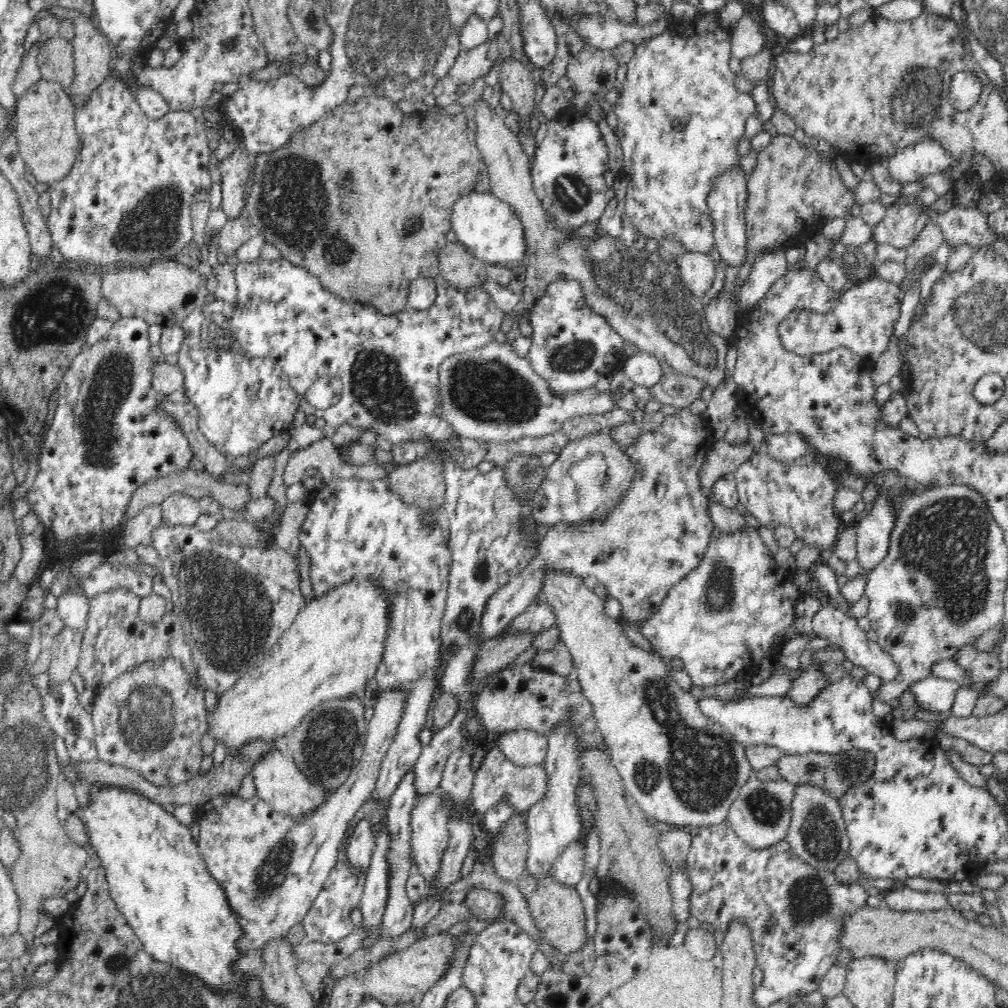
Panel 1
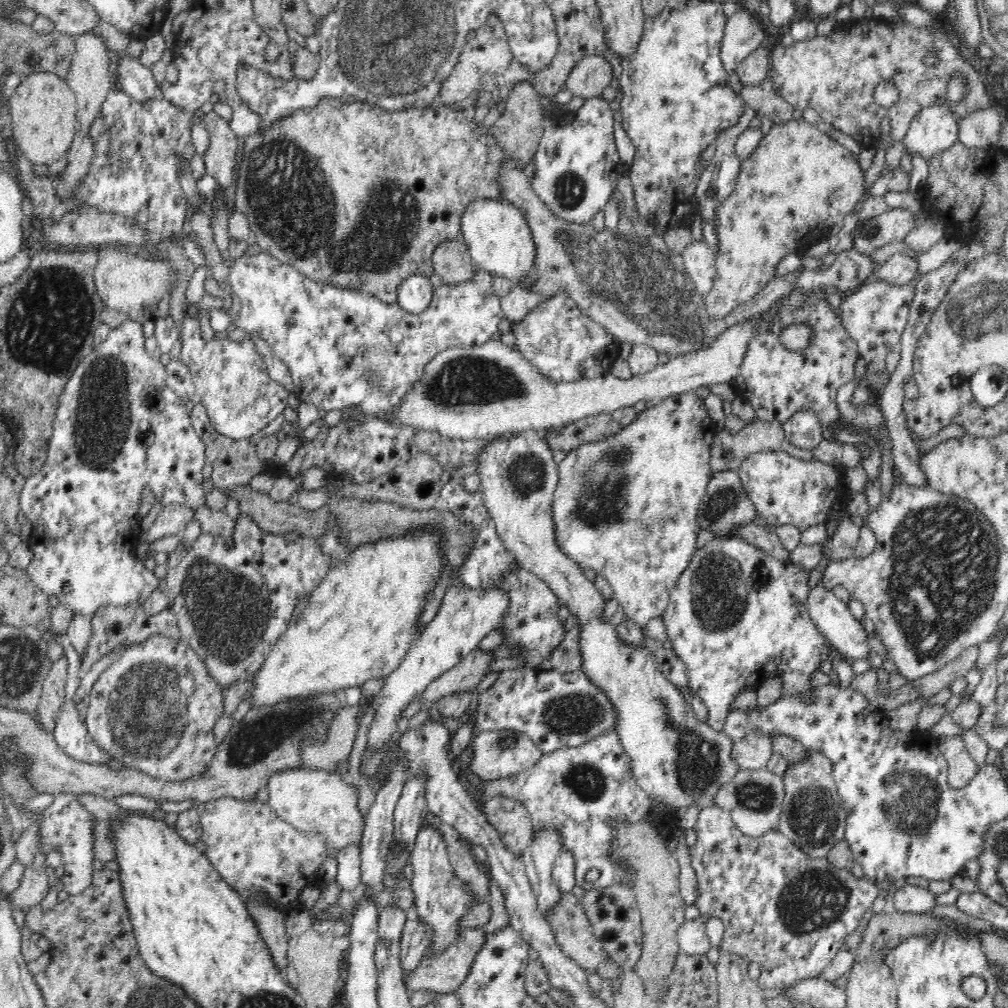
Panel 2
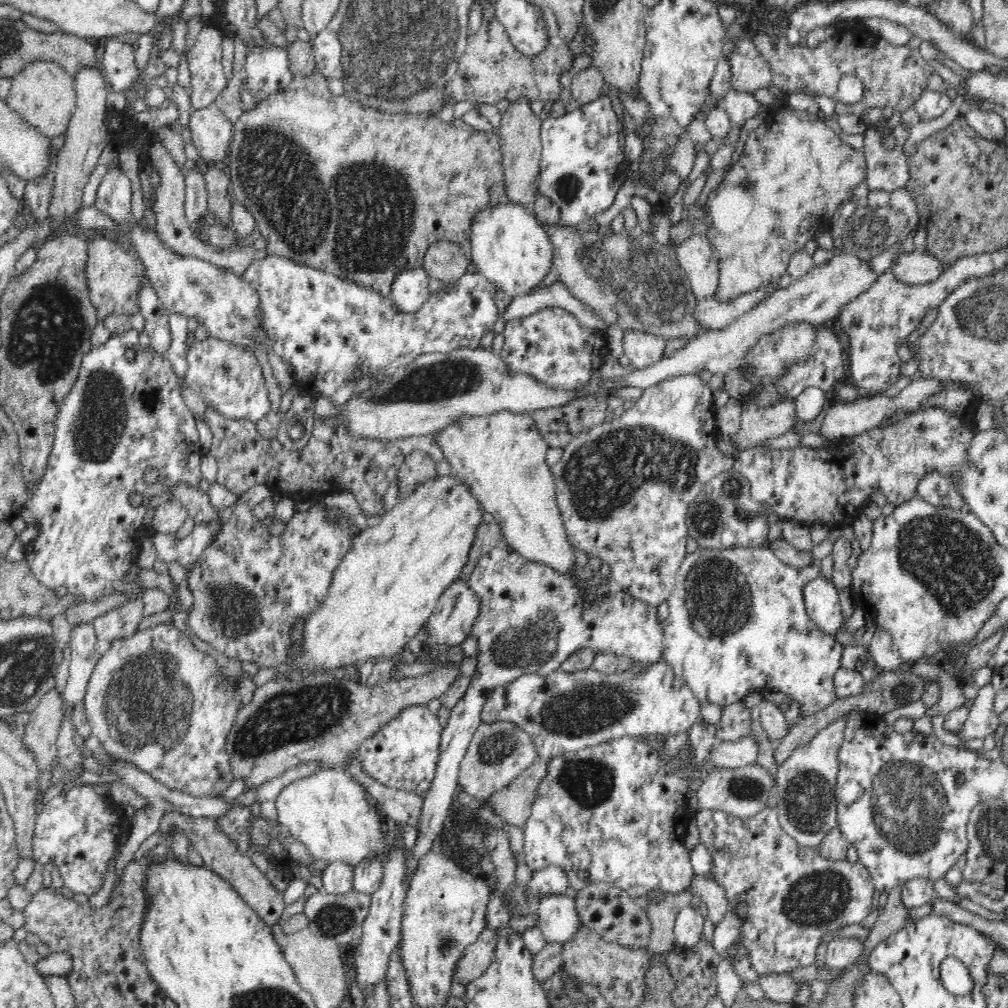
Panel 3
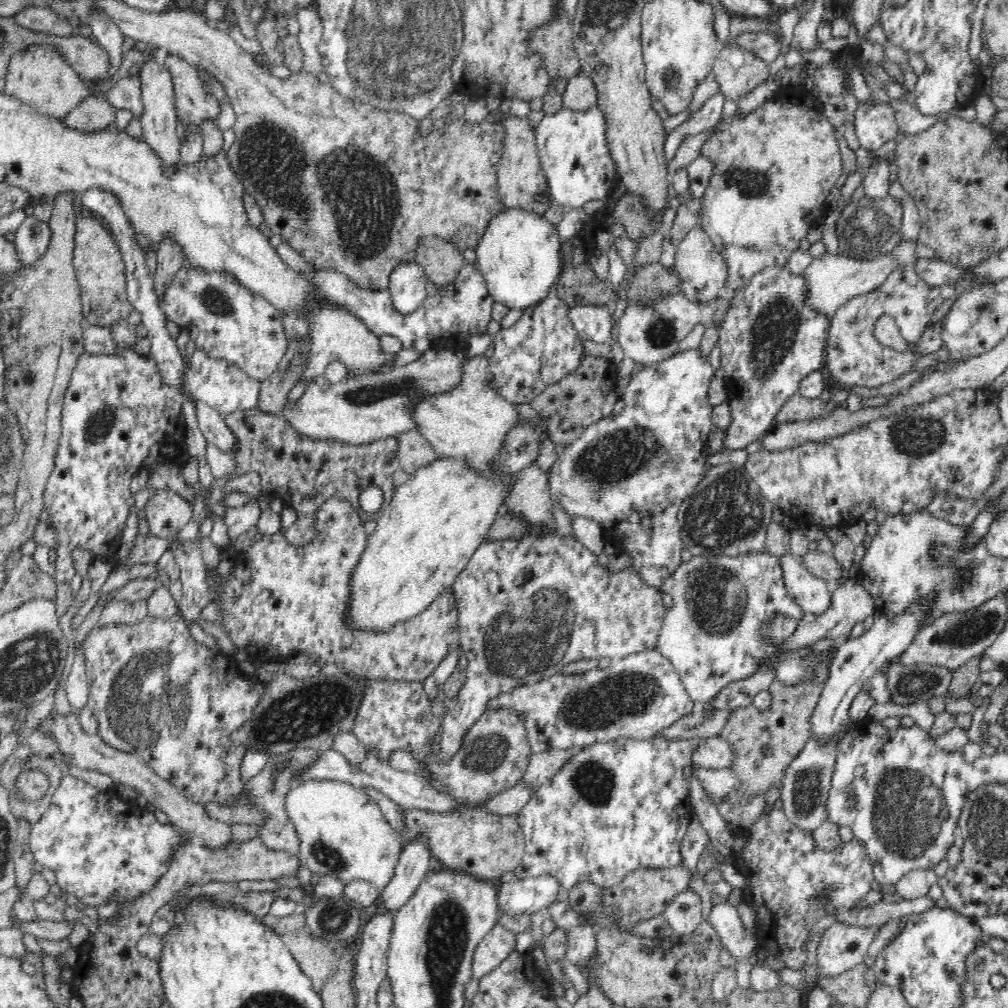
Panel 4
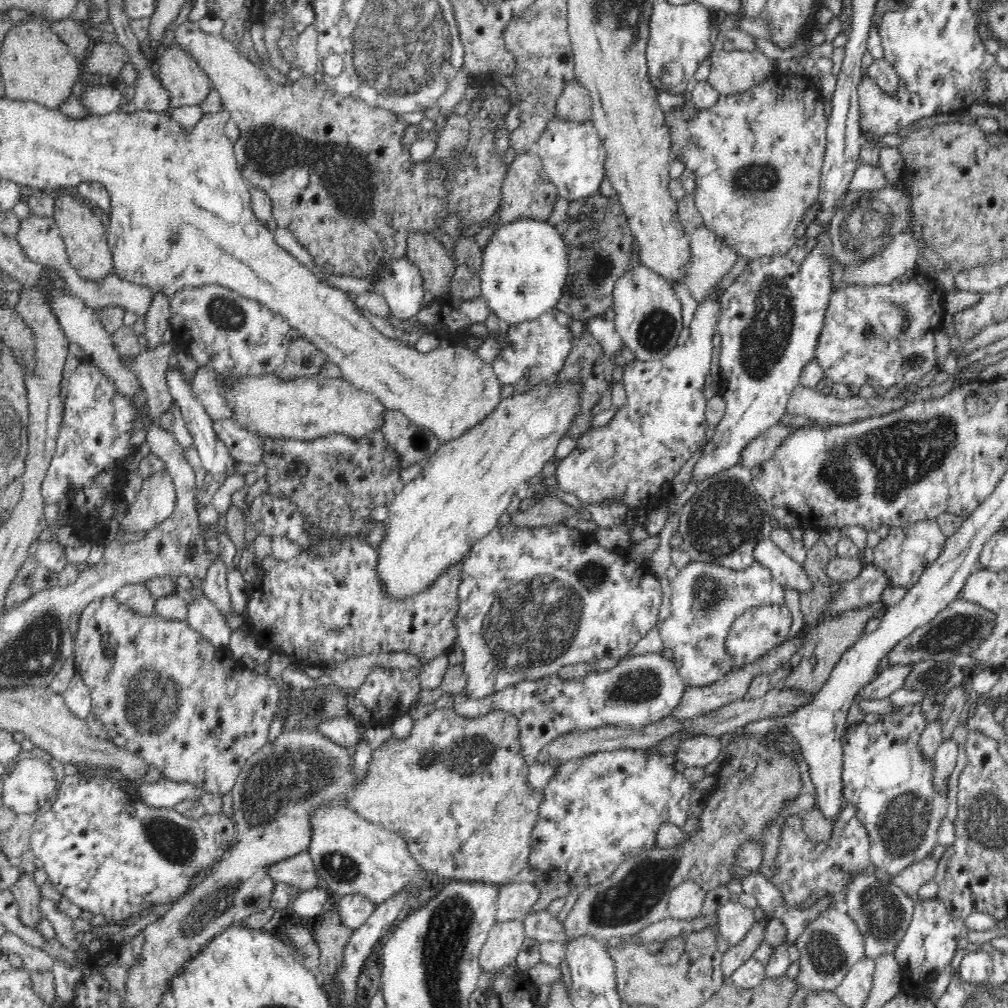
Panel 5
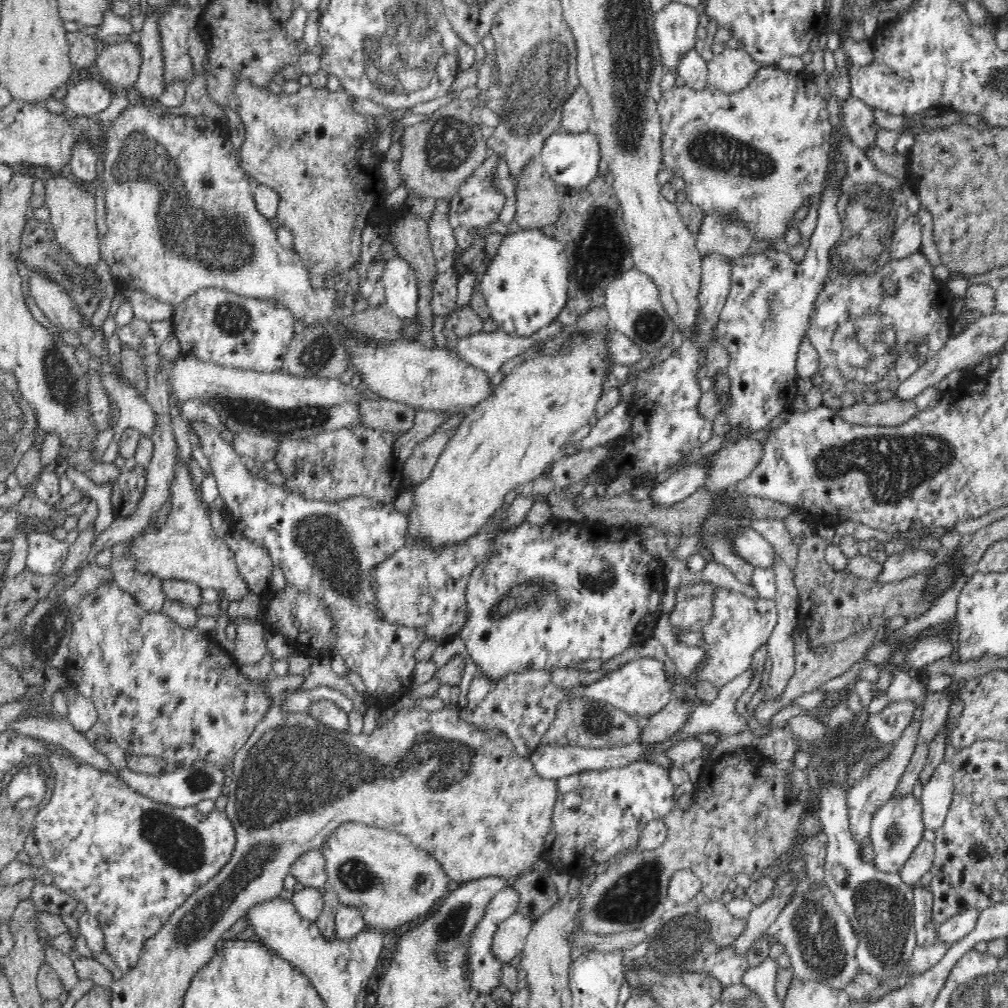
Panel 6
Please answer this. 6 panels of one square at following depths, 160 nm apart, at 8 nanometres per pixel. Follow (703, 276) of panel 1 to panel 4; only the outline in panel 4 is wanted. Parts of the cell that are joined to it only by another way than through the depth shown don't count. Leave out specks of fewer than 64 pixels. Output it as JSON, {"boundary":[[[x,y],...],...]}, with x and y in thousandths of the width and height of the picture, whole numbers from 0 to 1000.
{"boundary":[[[688,225],[671,245],[670,268],[676,277],[676,288],[682,298],[702,302],[712,295],[714,286],[720,283],[722,263],[709,247],[702,231],[695,225]]]}

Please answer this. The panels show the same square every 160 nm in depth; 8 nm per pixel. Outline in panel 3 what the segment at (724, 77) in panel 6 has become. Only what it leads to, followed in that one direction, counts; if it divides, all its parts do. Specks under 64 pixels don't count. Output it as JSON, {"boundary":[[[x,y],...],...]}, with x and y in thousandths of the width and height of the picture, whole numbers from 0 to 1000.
{"boundary":[[[732,40],[730,48],[724,54],[720,54],[720,57],[724,61],[726,88],[747,92],[765,83],[765,64],[762,64],[762,61],[750,49],[746,40]]]}

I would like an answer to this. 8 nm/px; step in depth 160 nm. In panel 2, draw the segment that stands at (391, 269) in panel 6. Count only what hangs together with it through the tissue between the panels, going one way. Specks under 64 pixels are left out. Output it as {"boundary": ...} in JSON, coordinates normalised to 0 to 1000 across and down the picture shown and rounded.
{"boundary":[[[411,272],[403,276],[394,288],[394,302],[405,311],[421,311],[429,299],[430,288],[425,275]]]}

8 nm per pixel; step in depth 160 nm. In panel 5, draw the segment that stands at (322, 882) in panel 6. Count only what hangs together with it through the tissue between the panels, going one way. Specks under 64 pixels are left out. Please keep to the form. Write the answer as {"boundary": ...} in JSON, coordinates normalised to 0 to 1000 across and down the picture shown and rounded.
{"boundary":[[[307,844],[294,846],[291,850],[270,856],[265,861],[265,868],[272,876],[282,875],[299,883],[320,878]]]}

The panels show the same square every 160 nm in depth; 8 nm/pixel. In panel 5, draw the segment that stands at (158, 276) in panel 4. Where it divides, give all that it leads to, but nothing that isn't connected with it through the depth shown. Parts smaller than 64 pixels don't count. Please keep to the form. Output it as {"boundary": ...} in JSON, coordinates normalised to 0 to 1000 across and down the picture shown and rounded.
{"boundary":[[[153,292],[151,302],[143,313],[146,347],[153,347],[155,343],[161,342],[162,332],[169,323],[169,298],[165,292]]]}

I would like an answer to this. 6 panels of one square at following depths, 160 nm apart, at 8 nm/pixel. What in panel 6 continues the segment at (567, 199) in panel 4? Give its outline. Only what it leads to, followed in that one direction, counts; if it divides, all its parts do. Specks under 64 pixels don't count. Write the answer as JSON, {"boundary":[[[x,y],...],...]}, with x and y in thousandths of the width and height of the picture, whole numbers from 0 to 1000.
{"boundary":[[[585,129],[575,133],[567,133],[563,130],[549,130],[541,138],[540,145],[537,146],[533,157],[544,170],[544,174],[554,185],[562,188],[575,188],[583,185],[593,174],[593,161],[595,161],[595,146],[591,134]]]}

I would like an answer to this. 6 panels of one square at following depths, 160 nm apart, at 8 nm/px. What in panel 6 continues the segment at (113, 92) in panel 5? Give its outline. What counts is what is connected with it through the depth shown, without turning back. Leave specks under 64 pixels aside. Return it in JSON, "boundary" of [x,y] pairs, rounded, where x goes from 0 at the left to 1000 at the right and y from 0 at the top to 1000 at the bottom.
{"boundary":[[[76,74],[66,83],[67,91],[62,99],[73,113],[94,116],[107,107],[112,92],[103,82],[89,74]]]}

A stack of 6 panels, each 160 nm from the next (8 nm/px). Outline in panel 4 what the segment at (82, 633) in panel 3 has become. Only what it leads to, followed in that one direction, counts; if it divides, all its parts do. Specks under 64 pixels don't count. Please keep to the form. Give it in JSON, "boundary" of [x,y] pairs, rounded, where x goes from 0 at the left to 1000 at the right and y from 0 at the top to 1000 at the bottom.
{"boundary":[[[76,643],[74,654],[64,679],[65,691],[74,706],[85,700],[88,691],[88,675],[83,656],[83,644]]]}

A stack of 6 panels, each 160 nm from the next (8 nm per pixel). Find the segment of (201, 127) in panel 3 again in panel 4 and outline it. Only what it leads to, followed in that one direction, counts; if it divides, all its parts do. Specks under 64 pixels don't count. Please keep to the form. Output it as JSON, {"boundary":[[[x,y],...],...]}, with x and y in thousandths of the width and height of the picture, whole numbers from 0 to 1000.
{"boundary":[[[162,54],[161,60],[172,78],[177,119],[184,125],[193,123],[196,126],[200,124],[202,119],[212,120],[212,117],[218,113],[218,102],[216,102],[216,98],[211,93],[207,93],[203,88],[202,80],[205,77],[198,76],[197,69],[181,58]]]}

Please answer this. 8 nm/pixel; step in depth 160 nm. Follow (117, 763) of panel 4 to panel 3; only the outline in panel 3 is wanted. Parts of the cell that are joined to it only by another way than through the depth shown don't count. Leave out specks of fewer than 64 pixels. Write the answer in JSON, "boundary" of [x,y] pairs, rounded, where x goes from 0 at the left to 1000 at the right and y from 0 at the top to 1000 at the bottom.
{"boundary":[[[177,806],[163,807],[158,818],[161,826],[169,825],[170,821],[177,821],[187,830],[188,836],[196,843],[201,851],[201,857],[216,866],[222,874],[226,875],[235,887],[249,899],[254,907],[266,918],[276,917],[282,900],[285,898],[281,893],[281,885],[274,883],[267,872],[254,858],[243,843],[236,843],[234,838],[220,826],[215,813],[208,811],[192,812]]]}

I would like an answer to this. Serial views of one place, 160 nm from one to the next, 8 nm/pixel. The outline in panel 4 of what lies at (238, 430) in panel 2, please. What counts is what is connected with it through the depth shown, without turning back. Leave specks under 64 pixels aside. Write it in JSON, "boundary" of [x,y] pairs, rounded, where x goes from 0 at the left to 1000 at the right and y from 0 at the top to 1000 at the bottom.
{"boundary":[[[194,347],[186,357],[183,369],[184,381],[194,398],[212,405],[219,412],[235,407],[254,406],[257,399],[259,378],[246,373],[236,362],[207,353],[202,347]]]}

